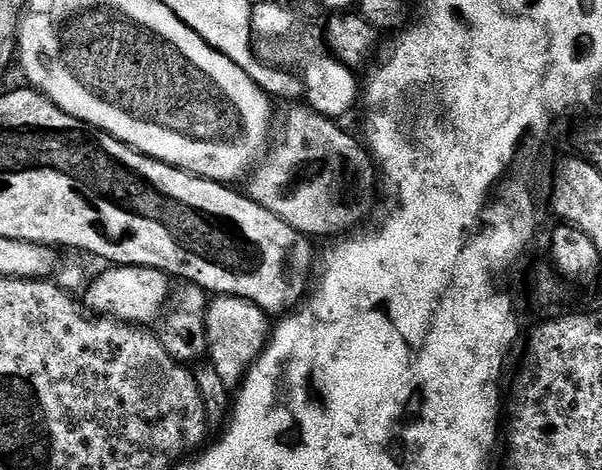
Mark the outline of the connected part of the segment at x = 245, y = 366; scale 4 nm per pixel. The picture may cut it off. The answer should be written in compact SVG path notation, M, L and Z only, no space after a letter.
M214 295L208 301L205 314L207 356L213 359L213 368L225 384L240 385L253 361L265 347L267 335L271 330L271 320L265 311L250 300L238 296Z

